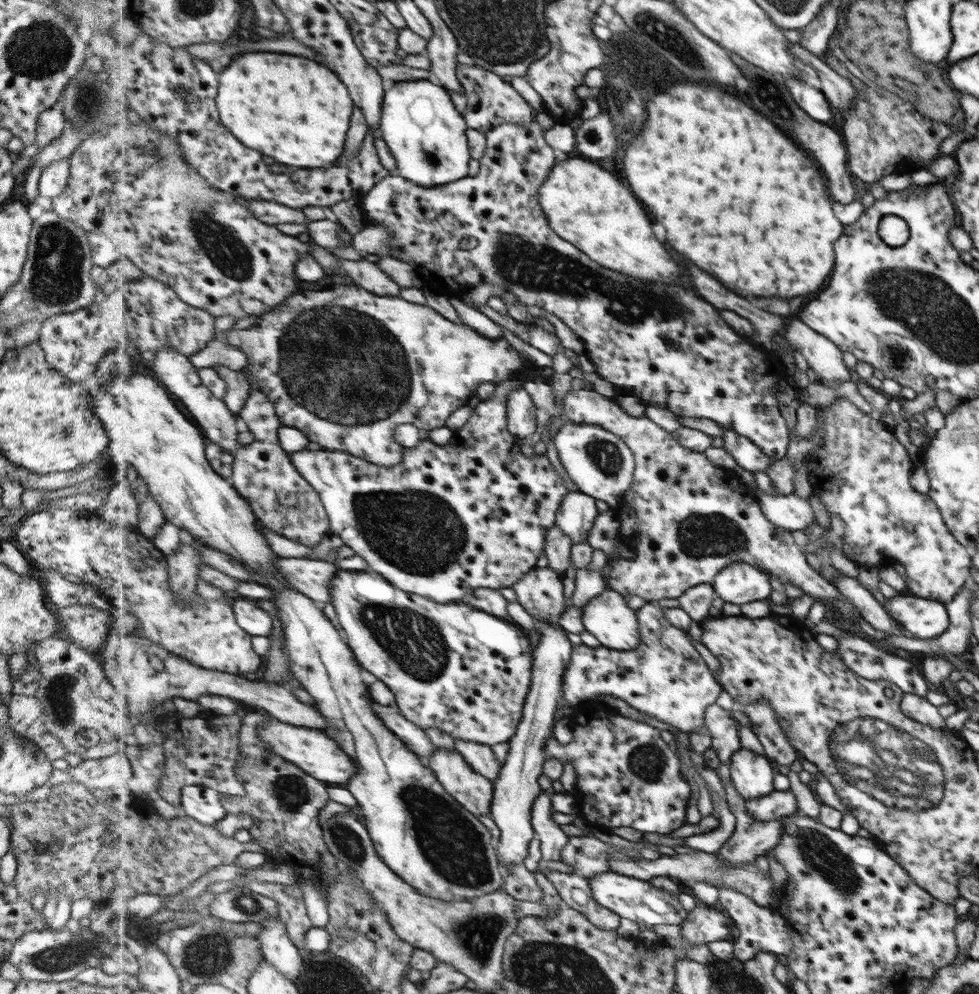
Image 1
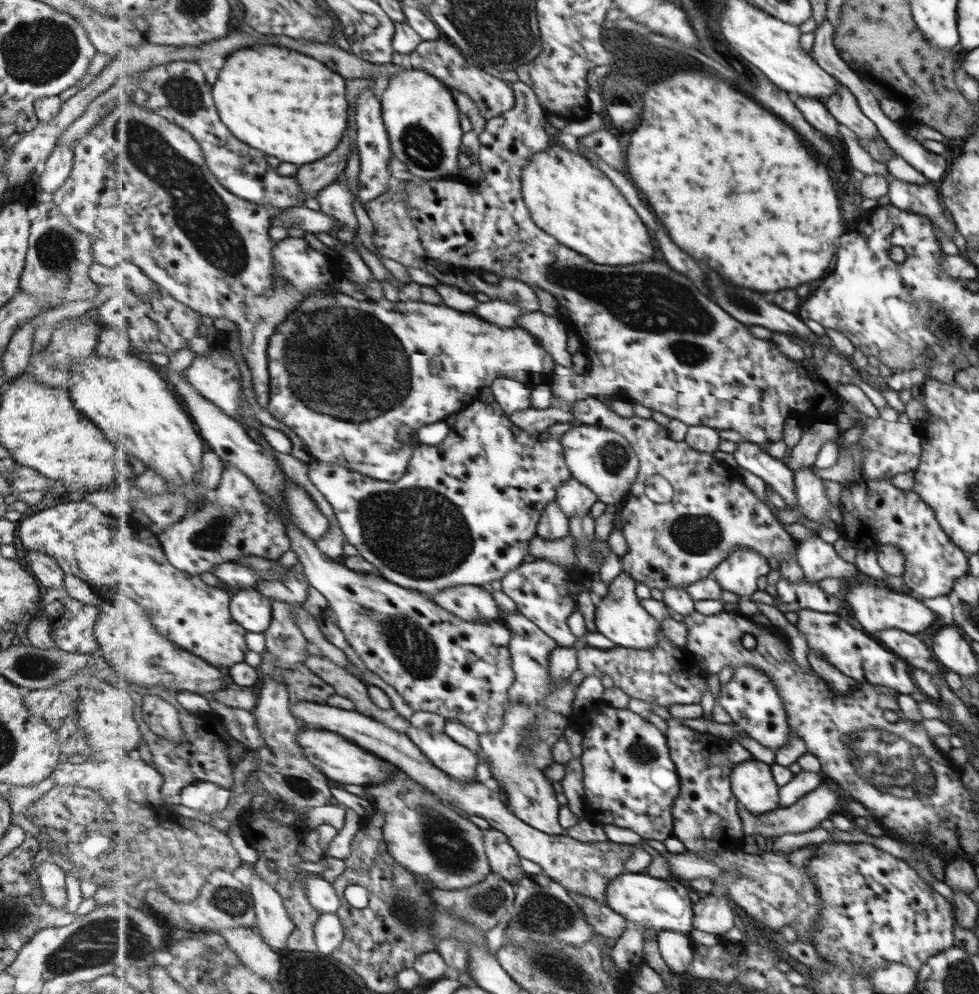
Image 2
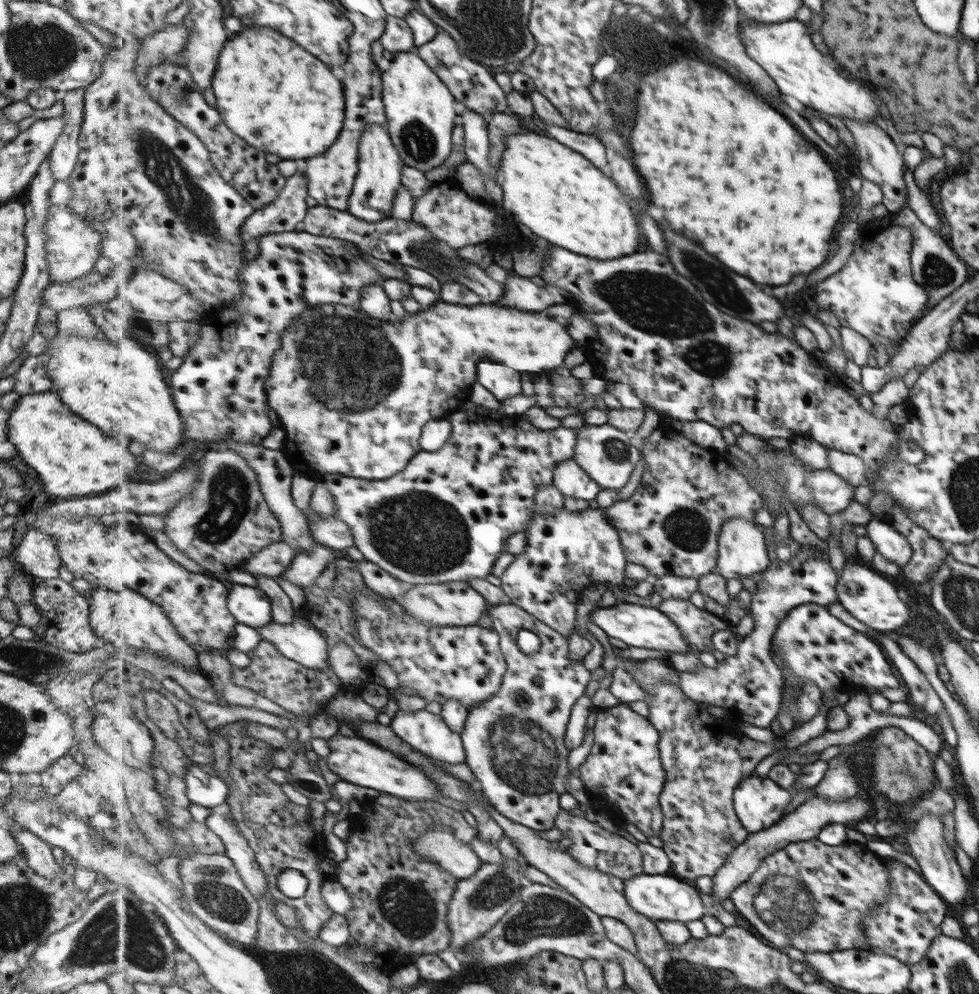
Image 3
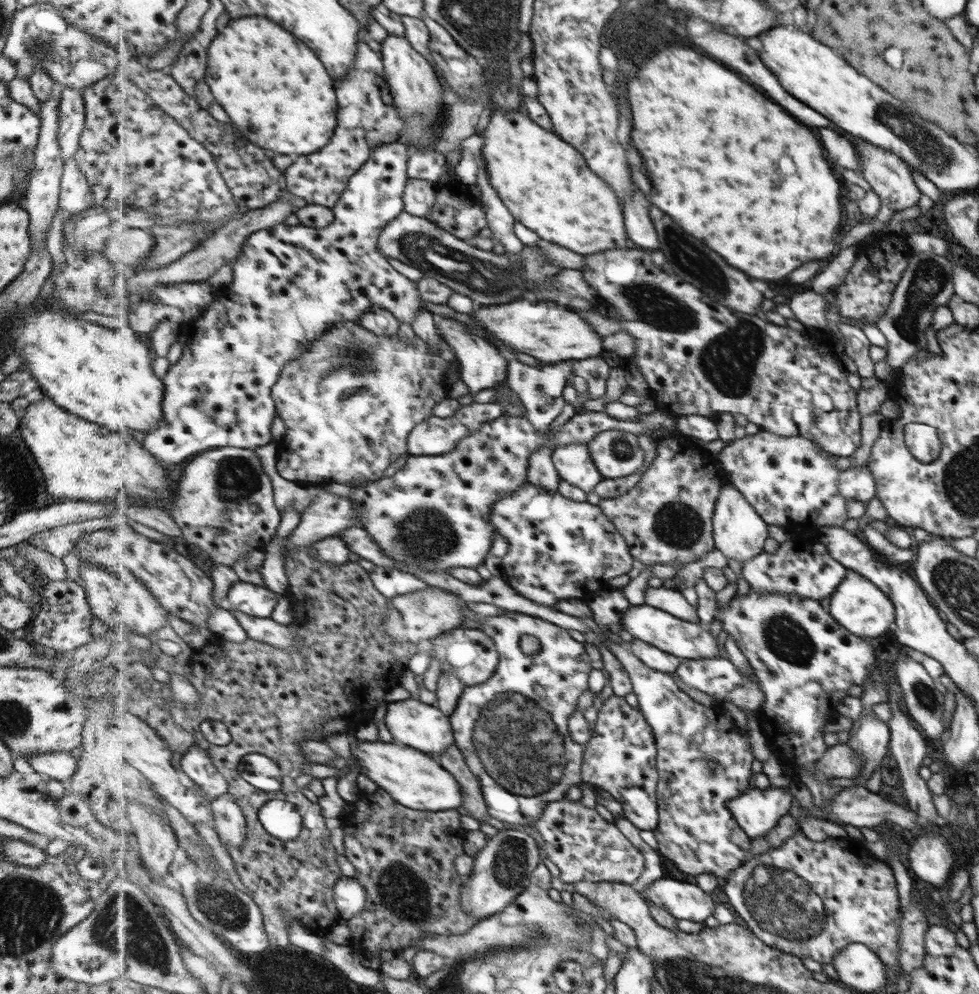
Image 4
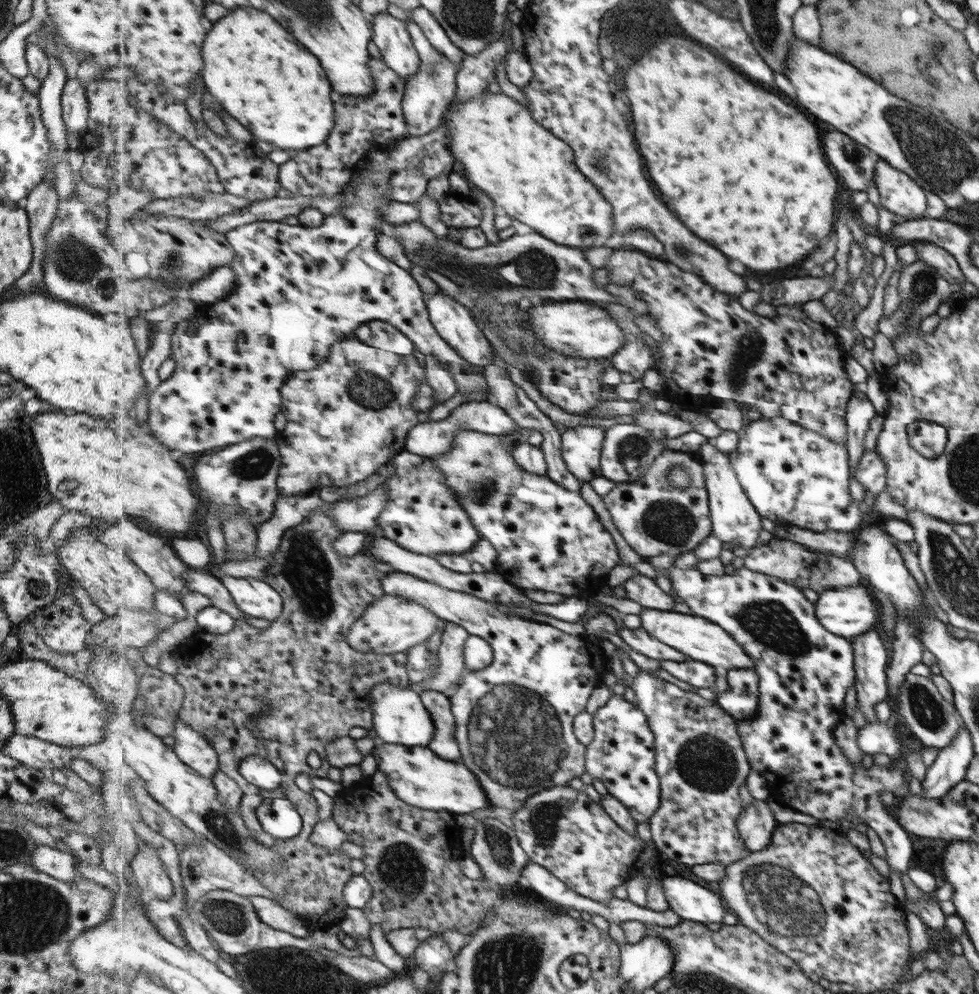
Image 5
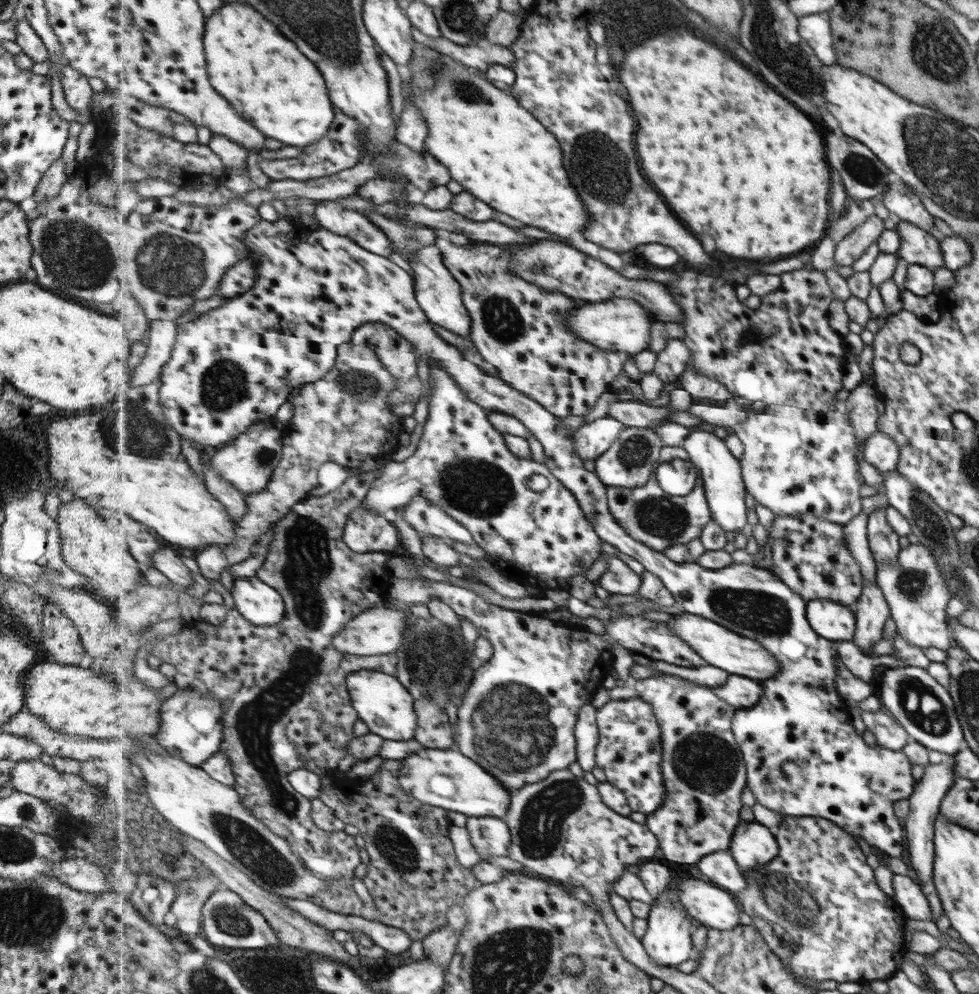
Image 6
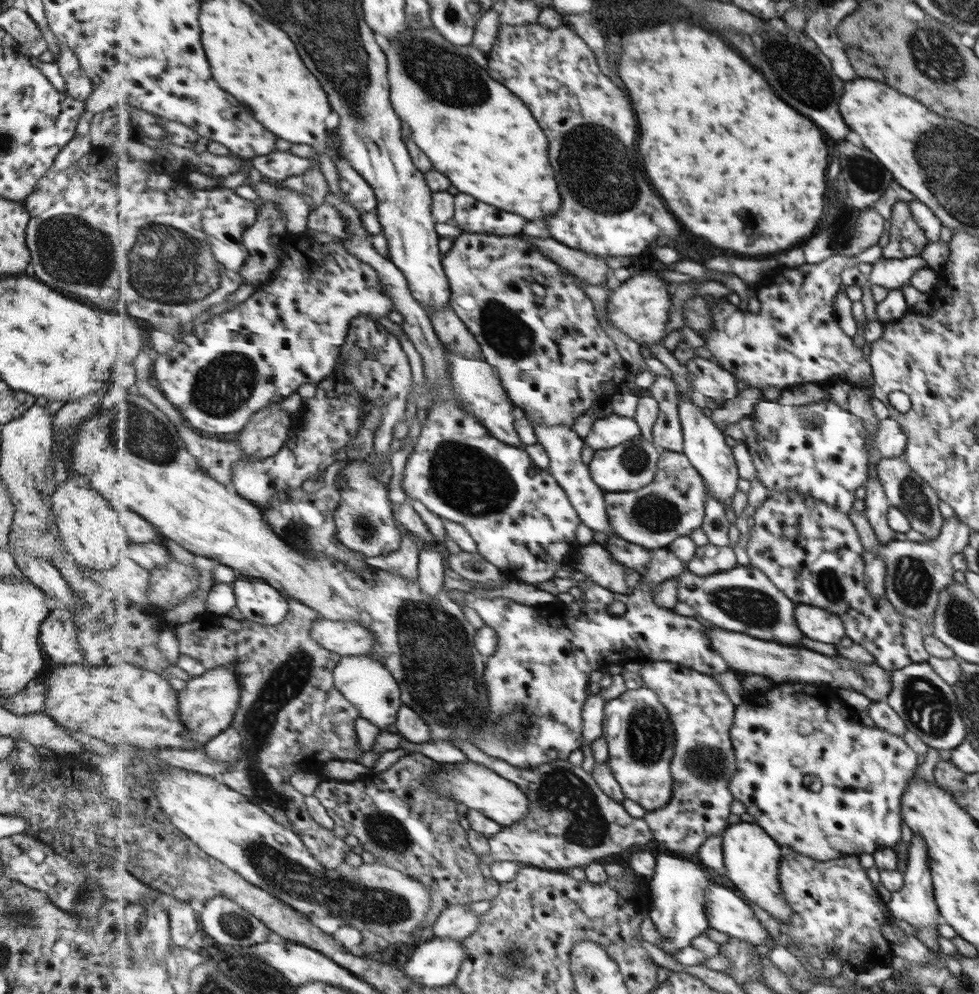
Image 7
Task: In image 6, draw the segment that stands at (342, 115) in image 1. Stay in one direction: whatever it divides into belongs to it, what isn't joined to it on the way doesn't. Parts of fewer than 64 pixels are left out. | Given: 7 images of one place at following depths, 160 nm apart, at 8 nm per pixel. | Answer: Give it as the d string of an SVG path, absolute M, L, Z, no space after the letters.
M229 2L207 18L204 38L208 75L217 92L255 126L285 146L311 146L331 128L336 109L323 74L295 42L249 4Z

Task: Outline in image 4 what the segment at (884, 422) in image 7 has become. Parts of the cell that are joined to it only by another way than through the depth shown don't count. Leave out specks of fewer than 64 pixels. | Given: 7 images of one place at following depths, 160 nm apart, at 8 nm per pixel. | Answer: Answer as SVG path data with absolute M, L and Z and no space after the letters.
M853 466L840 471L838 494L844 500L869 501L876 496L874 480L869 469L863 466Z

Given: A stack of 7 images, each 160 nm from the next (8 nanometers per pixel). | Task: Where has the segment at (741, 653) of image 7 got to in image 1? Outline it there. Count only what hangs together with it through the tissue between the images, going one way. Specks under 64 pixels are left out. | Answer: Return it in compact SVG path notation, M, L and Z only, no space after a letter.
M608 588L603 591L603 594L592 598L582 610L584 628L598 639L601 646L613 650L630 651L641 644L642 634L637 610L627 606L624 594Z

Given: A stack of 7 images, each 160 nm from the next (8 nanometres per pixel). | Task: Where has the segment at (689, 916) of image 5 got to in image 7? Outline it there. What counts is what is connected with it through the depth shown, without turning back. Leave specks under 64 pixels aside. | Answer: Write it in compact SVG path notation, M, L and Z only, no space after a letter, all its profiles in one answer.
M713 883L704 901L710 928L756 945L770 938L752 906L735 891Z

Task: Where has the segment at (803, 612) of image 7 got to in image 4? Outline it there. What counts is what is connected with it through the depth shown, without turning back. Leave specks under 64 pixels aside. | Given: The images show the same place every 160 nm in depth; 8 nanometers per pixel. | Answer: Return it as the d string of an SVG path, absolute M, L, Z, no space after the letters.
M846 569L843 580L830 594L828 609L829 614L842 627L845 627L845 630L854 635L861 634L862 637L870 639L881 636L889 628L889 624L893 622L893 618L896 618L896 612L893 612L893 606L891 606L888 595L877 585L874 585L871 580L849 569Z

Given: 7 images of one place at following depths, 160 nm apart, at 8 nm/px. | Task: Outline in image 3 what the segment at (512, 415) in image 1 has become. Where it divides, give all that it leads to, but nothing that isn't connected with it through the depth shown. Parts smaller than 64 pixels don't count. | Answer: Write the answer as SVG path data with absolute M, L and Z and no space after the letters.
M491 361L478 363L477 383L487 388L500 401L521 395L527 386L524 375L518 370Z

